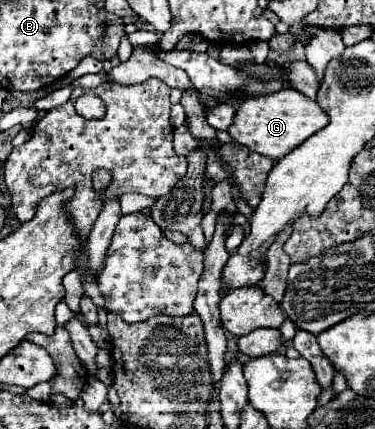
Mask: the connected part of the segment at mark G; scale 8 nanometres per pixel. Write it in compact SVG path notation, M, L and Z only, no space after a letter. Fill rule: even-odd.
M282 88L276 94L244 100L238 106L234 124L230 126L228 134L234 138L234 142L244 144L252 152L258 152L272 160L280 160L292 148L300 146L306 138L310 138L314 132L322 130L328 122L330 122L328 114L318 106L316 100L300 94L294 88Z

